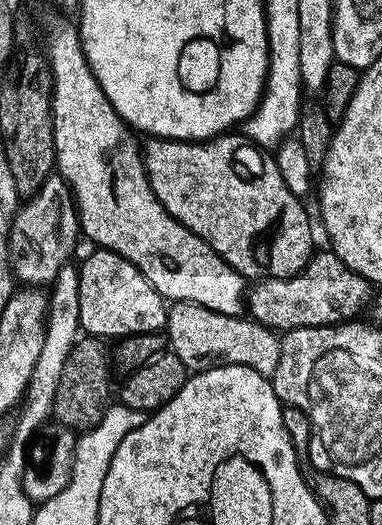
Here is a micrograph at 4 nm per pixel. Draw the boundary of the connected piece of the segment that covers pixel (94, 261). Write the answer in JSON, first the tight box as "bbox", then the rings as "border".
{"bbox":[79,249,168,337],"border":[[[95,249],[95,252],[84,261],[79,272],[79,326],[88,336],[126,337],[129,335],[144,335],[150,331],[159,333],[167,326],[168,304],[162,295],[153,289],[153,285],[125,257],[106,249]]]}

